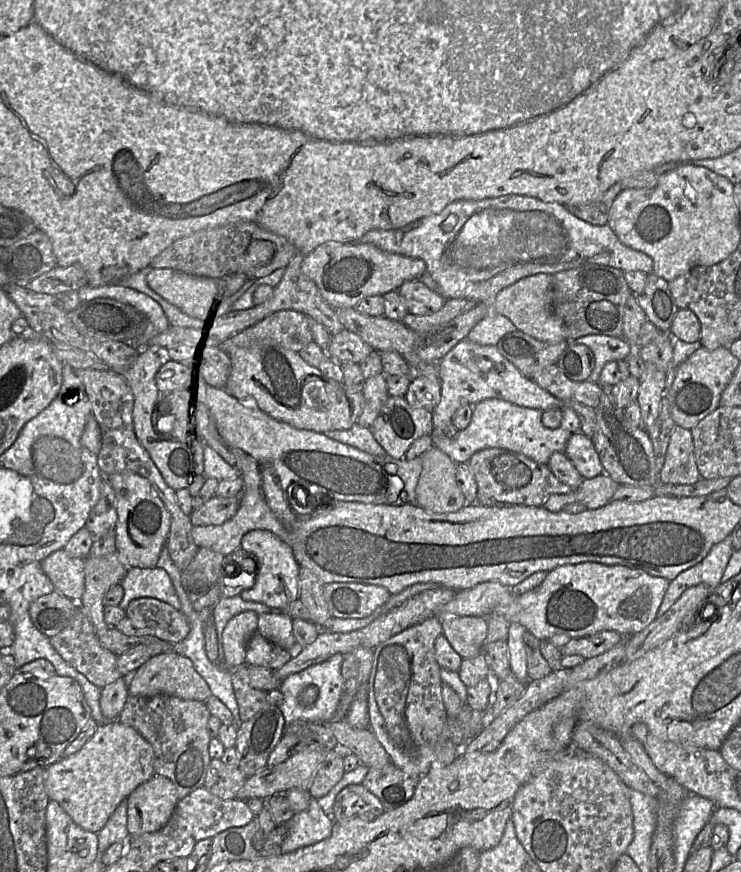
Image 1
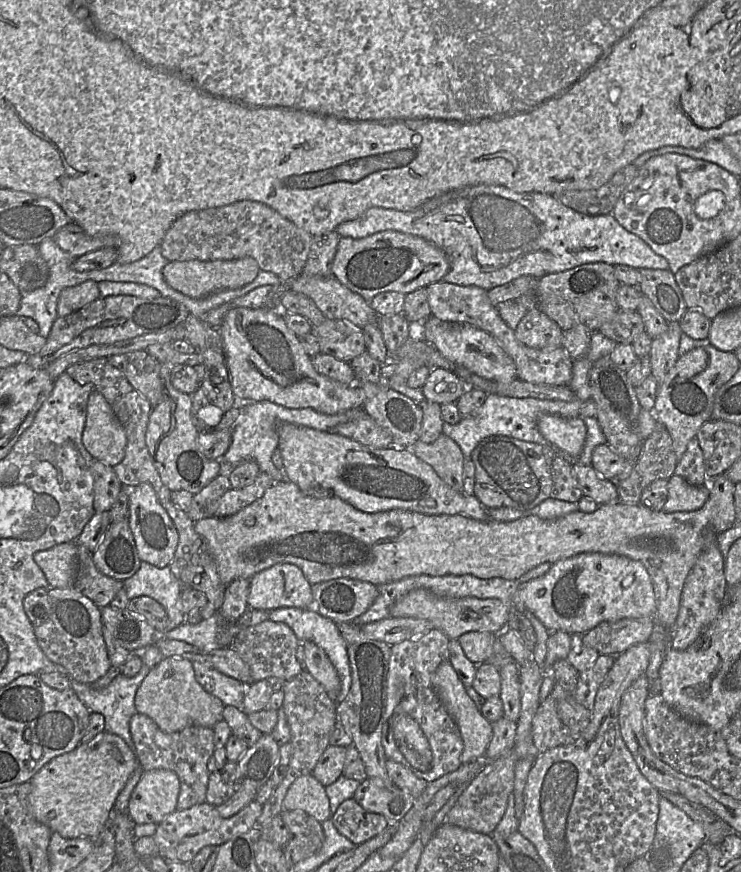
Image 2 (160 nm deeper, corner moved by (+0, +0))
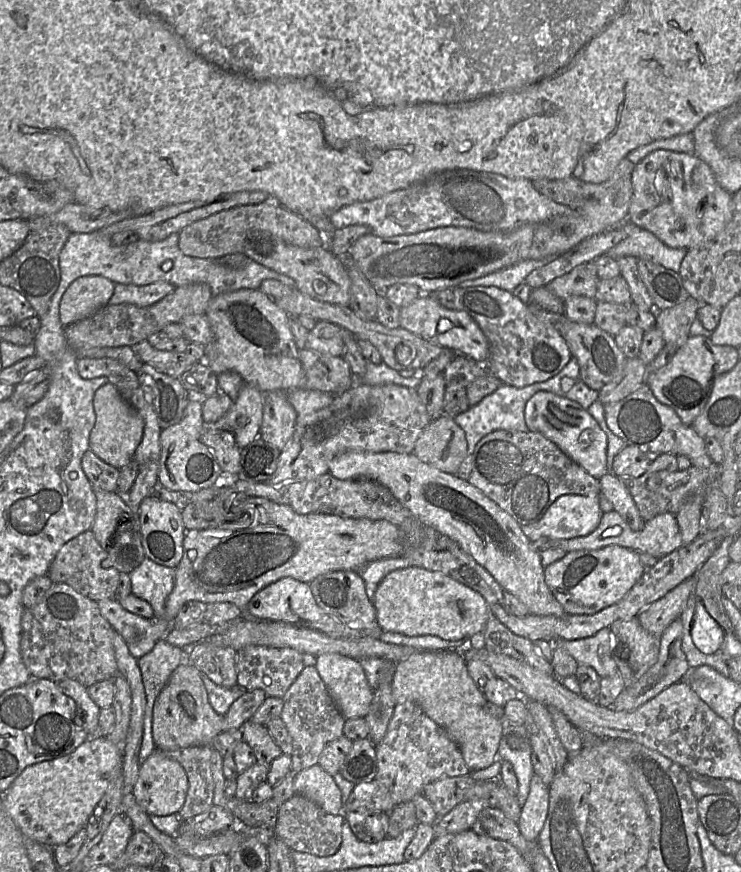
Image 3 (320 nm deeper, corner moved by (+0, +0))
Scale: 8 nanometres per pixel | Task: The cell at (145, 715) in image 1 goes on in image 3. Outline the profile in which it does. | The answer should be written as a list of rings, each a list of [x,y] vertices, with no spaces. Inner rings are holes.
[[[211,745],[164,751],[181,764],[188,778],[186,800],[178,815],[182,821],[208,811],[213,806],[214,780],[211,769]]]

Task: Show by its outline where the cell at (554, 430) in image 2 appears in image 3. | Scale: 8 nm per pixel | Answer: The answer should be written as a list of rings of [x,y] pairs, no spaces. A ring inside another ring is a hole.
[[[540,391],[526,403],[524,415],[529,431],[541,433],[588,474],[600,479],[609,472],[607,435],[579,403],[548,391]]]

